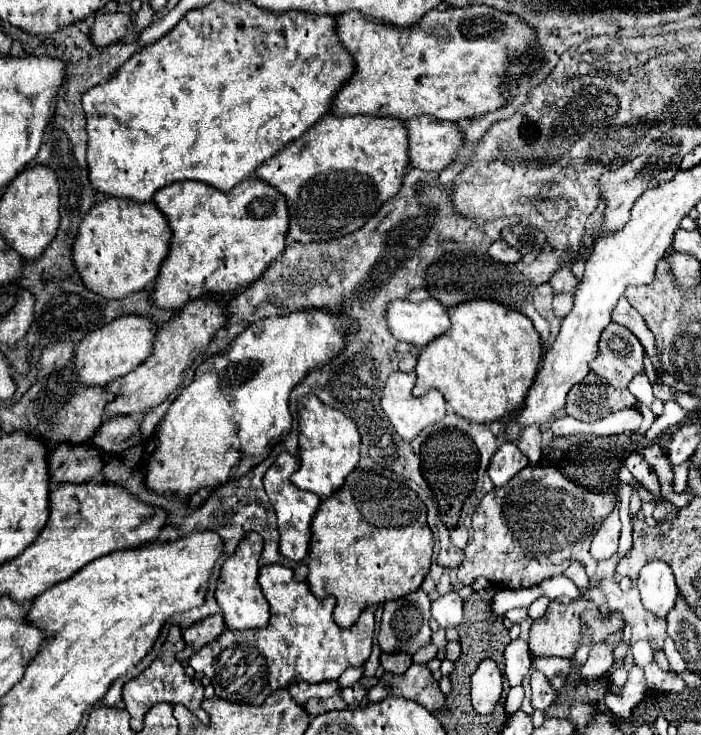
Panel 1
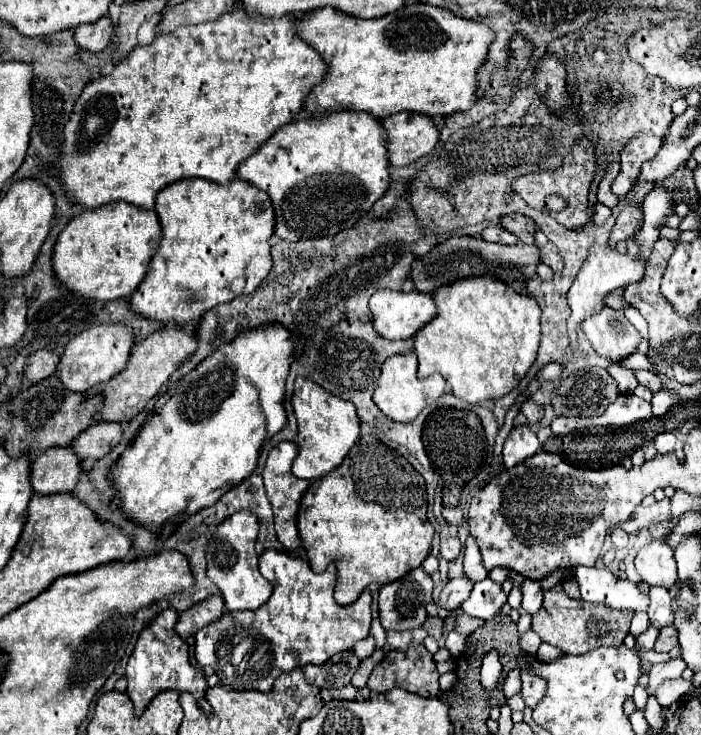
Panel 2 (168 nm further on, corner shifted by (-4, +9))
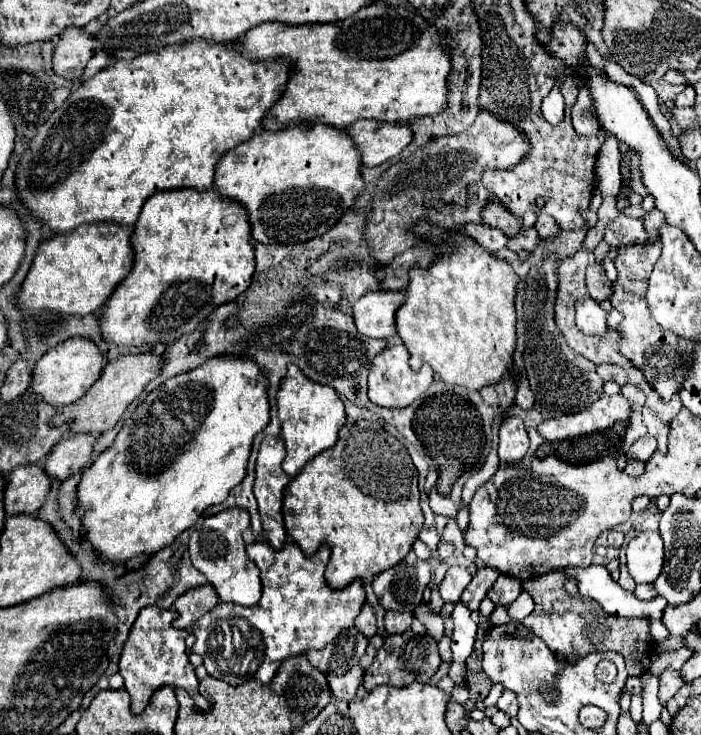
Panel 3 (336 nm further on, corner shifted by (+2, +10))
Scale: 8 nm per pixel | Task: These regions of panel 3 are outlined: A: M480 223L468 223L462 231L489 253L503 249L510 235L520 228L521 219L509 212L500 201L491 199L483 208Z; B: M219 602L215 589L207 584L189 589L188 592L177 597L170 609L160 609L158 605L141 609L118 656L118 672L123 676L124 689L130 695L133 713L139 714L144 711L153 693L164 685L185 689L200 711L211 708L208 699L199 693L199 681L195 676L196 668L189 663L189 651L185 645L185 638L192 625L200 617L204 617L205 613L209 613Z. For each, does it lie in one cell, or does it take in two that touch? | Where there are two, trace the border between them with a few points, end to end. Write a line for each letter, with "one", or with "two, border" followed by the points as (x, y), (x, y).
A: two, border (481, 222), (498, 228), (507, 238)
B: two, border (172, 607), (177, 614), (173, 623), (177, 627), (188, 630)

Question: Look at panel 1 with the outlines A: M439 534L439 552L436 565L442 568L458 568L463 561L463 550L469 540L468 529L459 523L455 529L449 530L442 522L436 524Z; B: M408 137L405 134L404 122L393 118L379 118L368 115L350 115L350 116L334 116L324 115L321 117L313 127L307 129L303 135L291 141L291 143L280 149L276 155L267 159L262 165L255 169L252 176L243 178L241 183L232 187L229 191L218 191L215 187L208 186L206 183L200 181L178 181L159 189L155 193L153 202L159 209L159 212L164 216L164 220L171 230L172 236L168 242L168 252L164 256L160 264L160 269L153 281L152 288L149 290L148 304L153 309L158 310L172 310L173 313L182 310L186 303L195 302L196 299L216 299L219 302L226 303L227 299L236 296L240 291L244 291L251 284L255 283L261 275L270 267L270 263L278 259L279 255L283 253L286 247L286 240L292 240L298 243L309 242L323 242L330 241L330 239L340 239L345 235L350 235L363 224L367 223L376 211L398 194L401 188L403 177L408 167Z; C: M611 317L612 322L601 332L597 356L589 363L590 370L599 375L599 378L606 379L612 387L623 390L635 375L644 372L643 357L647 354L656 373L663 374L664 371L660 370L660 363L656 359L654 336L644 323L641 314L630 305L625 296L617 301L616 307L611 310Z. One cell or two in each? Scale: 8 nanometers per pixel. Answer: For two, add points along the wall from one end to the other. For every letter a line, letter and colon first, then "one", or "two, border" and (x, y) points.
A: two, border (450, 530), (450, 540), (461, 549)
B: two, border (252, 176), (254, 175), (269, 184), (283, 197), (288, 215), (285, 236), (287, 238)
C: two, border (612, 322), (623, 324), (640, 342), (646, 353)

